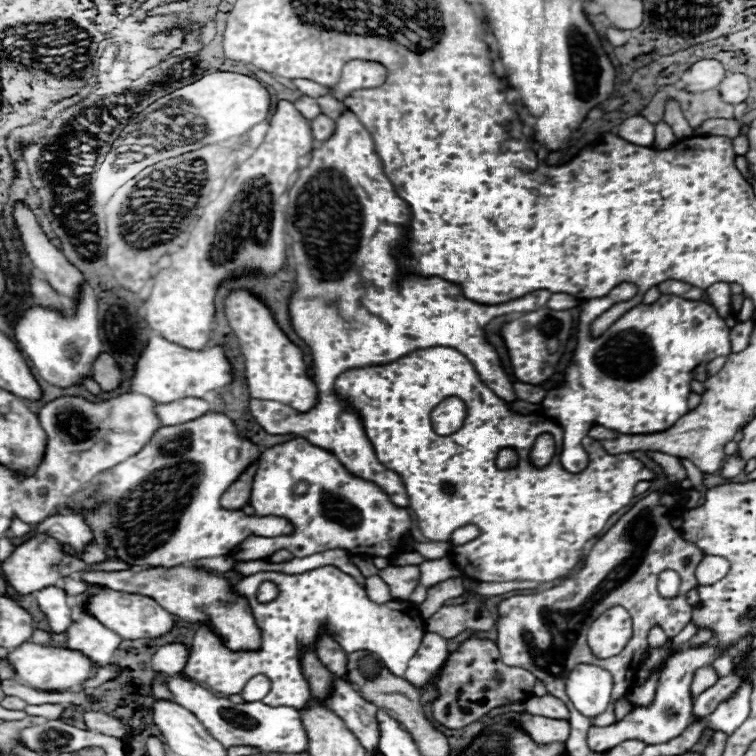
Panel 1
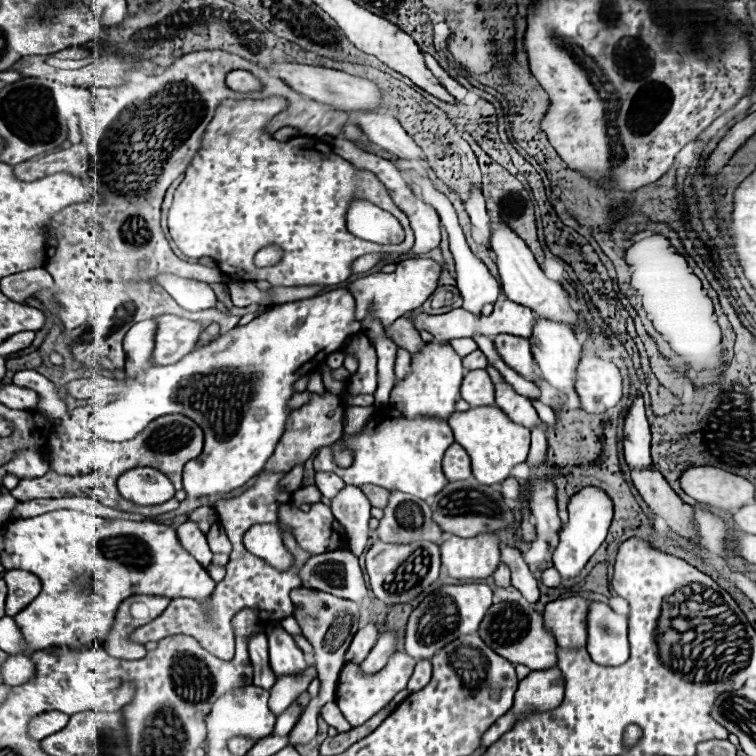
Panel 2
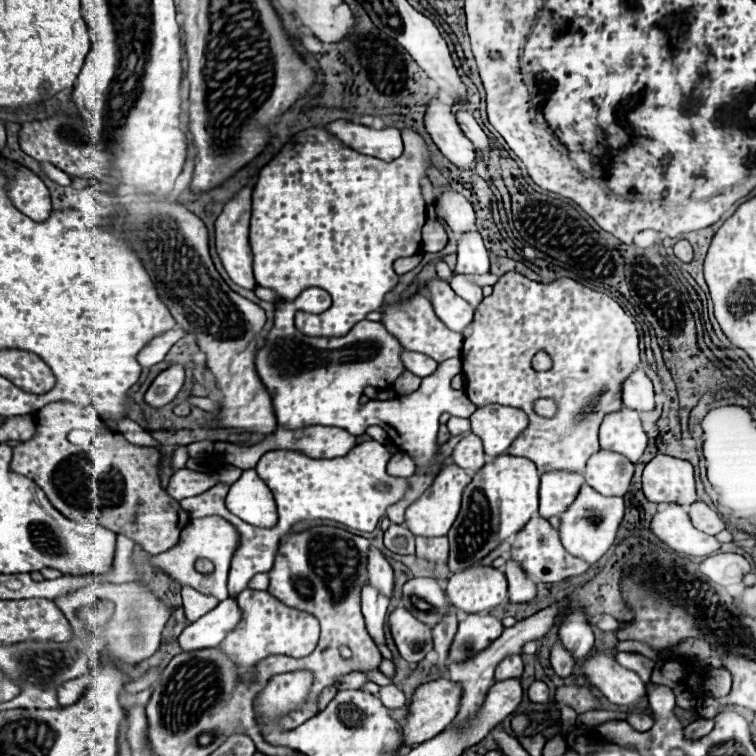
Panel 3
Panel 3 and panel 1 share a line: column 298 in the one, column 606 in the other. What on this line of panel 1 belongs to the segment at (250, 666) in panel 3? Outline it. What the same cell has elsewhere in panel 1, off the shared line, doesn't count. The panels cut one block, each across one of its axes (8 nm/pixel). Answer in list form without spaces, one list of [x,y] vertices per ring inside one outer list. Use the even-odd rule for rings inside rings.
[[[614,606],[606,610],[588,628],[588,644],[594,656],[616,656],[632,638],[632,618],[626,608]]]

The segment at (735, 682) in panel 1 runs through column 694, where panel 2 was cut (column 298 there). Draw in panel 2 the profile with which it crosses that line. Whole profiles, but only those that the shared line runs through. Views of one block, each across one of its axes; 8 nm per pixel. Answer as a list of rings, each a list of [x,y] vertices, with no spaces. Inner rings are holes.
[[[294,700],[294,702],[292,702],[292,704],[278,716],[274,734],[282,734],[282,736],[286,736],[286,734],[294,728],[294,724],[298,722],[300,714],[302,714],[302,704],[300,704],[300,700]]]

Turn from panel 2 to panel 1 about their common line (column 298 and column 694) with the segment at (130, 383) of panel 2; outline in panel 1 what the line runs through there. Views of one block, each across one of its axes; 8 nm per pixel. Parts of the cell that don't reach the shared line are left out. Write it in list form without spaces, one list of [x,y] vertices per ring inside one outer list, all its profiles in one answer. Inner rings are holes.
[[[620,284],[610,294],[582,300],[578,316],[578,342],[568,368],[564,370],[562,384],[546,392],[542,406],[548,416],[556,418],[564,428],[562,446],[562,466],[568,472],[580,472],[588,464],[588,456],[582,448],[582,438],[590,432],[594,424],[622,432],[622,434],[652,434],[674,426],[674,422],[688,412],[690,380],[706,380],[706,364],[722,354],[731,353],[730,328],[716,314],[716,310],[702,300],[684,300],[680,296],[660,296],[654,304],[640,304],[626,312],[620,322],[614,322],[606,334],[600,338],[590,338],[590,324],[594,318],[602,316],[616,302],[630,300],[634,296],[634,284]]]

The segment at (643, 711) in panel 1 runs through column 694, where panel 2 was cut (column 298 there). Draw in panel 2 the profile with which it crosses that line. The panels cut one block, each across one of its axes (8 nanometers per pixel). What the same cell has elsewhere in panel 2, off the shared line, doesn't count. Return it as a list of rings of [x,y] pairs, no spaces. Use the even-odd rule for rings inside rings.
[[[280,624],[268,626],[266,638],[270,648],[270,666],[278,678],[286,674],[296,674],[308,666],[302,650]]]

